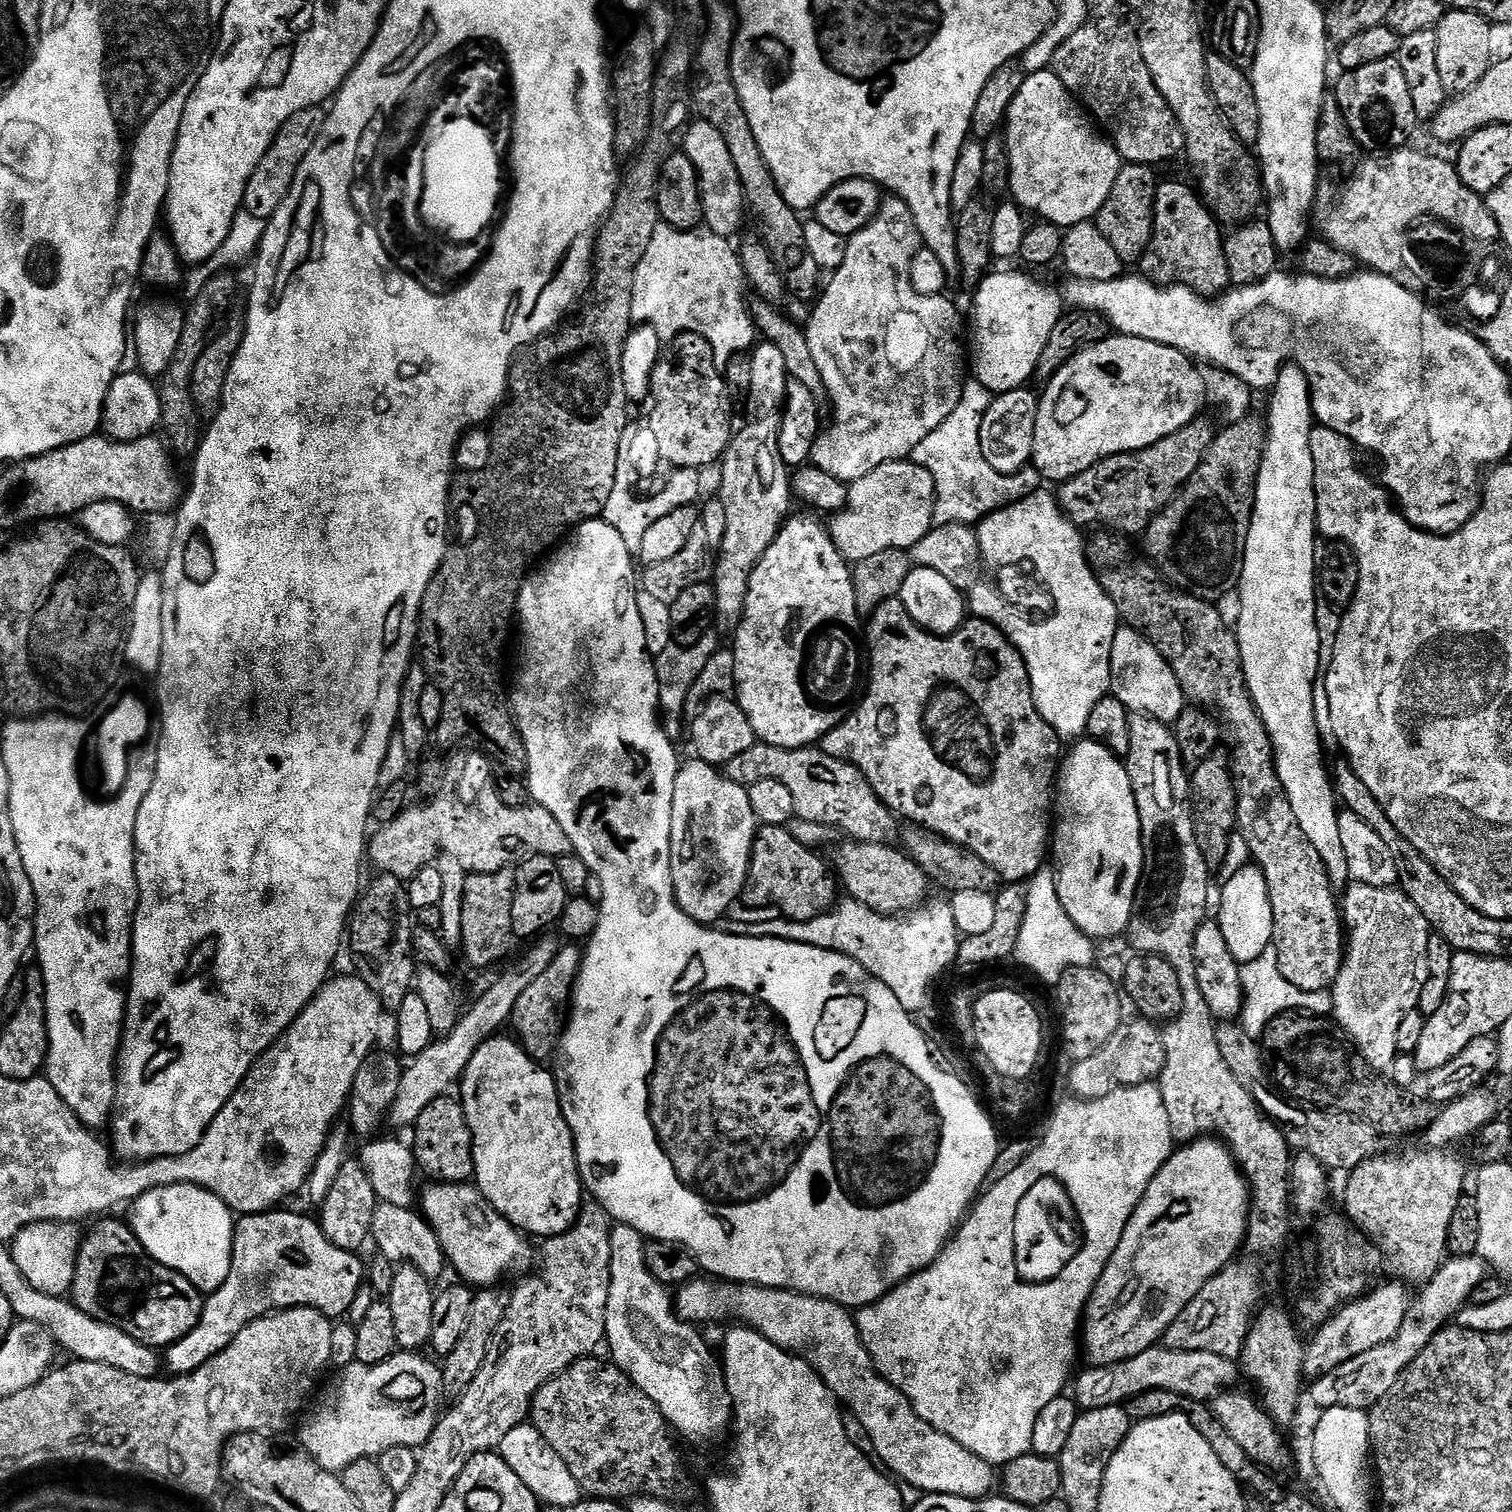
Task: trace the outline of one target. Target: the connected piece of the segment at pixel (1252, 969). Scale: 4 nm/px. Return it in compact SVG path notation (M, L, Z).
M1270 947L1252 962L1241 965L1240 985L1243 987L1244 1002L1241 1008L1240 1025L1251 1037L1261 1039L1269 1022L1286 1012L1307 1012L1309 1015L1328 1016L1332 1013L1333 998L1331 991L1318 992L1298 990L1282 977L1278 970L1278 958L1275 948Z

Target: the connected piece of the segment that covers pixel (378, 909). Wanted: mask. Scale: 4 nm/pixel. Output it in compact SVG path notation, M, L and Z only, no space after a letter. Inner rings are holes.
M383 874L373 877L369 884L367 881L357 899L356 907L350 913L346 925L346 947L356 964L355 975L359 976L362 982L366 982L370 990L374 990L385 1009L399 1010L414 988L414 910L408 905L405 881Z

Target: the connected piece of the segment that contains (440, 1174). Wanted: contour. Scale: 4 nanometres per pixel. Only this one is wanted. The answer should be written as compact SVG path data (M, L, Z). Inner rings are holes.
M455 1095L439 1096L422 1114L418 1114L414 1125L416 1144L414 1155L421 1173L424 1172L433 1181L441 1184L463 1184L474 1176L474 1154L472 1153L472 1135L464 1117L464 1106Z

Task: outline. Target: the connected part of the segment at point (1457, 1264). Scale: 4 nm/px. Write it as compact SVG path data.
M1452 1256L1445 1259L1434 1278L1417 1291L1420 1292L1417 1296L1415 1293L1414 1301L1408 1307L1408 1314L1393 1340L1382 1346L1374 1346L1374 1350L1366 1350L1366 1354L1358 1354L1358 1358L1350 1358L1350 1362L1311 1381L1312 1400L1317 1404L1317 1409L1370 1410L1382 1398L1386 1398L1386 1394L1390 1394L1390 1386L1398 1382L1398 1378L1411 1366L1414 1358L1418 1358L1418 1354L1426 1350L1429 1342L1449 1325L1451 1320L1448 1319L1459 1315L1460 1309L1469 1303L1473 1290L1485 1279L1486 1265L1479 1256Z

